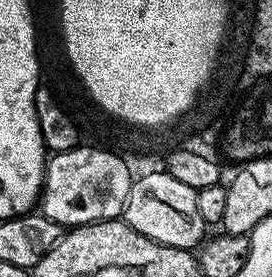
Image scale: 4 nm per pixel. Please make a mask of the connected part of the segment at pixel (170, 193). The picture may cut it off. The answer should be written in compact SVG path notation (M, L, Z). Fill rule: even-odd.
M153 169L131 182L128 201L124 205L121 218L132 229L136 229L136 233L160 245L190 251L197 248L208 235L208 225L204 217L200 217L200 208L196 205L197 196L198 192L192 189L192 185L176 181L176 177L172 177L167 171Z

